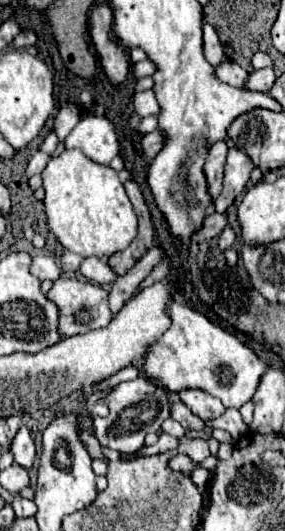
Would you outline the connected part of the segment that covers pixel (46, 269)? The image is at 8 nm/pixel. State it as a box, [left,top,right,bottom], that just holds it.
[31,254,61,280]

